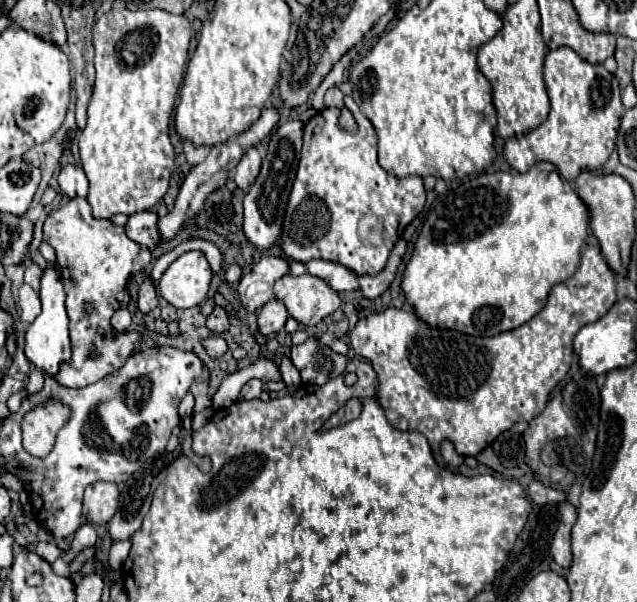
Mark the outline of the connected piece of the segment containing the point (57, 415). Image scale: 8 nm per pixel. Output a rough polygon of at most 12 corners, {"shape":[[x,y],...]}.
{"shape":[[61,400],[31,408],[21,422],[23,446],[47,456],[71,418]]}

